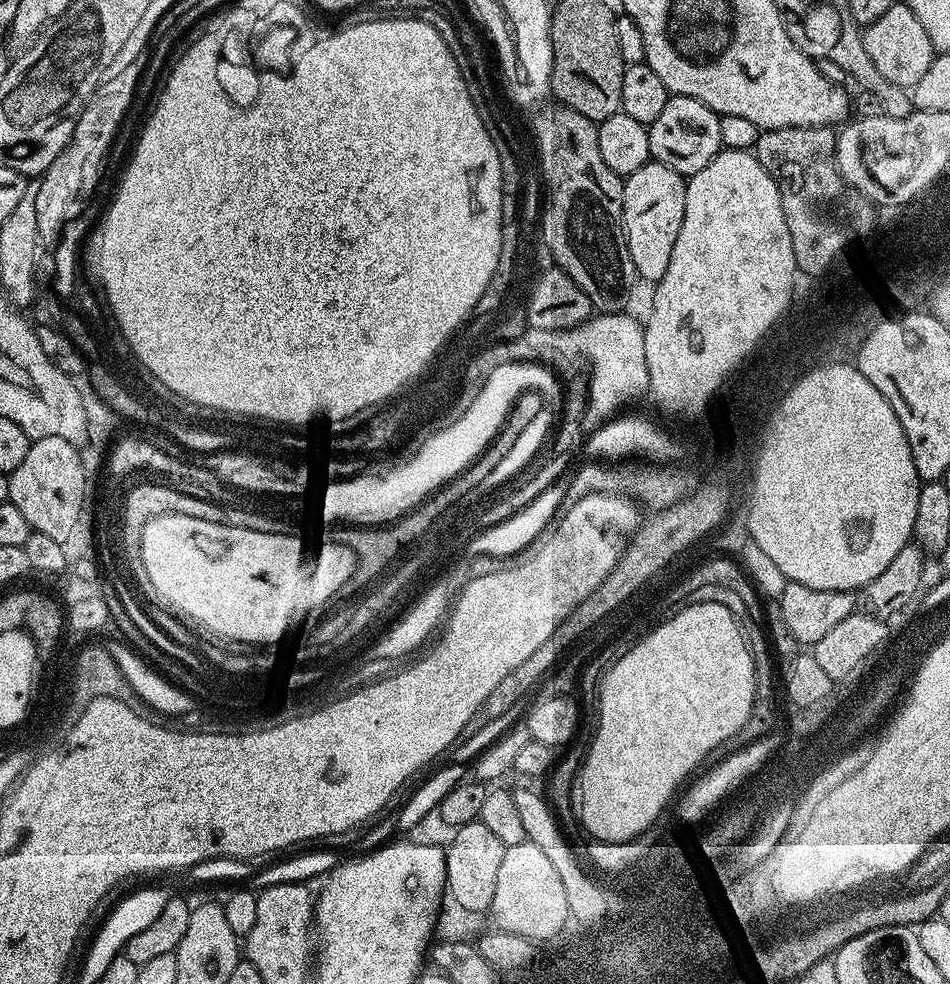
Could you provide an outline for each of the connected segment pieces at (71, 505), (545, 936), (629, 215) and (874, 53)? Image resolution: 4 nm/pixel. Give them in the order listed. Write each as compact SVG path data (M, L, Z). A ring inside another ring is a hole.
M42 438L33 440L26 458L8 476L11 504L22 510L32 532L63 540L75 524L81 523L80 511L84 508L84 479L86 473L78 450L66 442L66 438Z
M522 843L505 848L502 866L498 869L498 886L494 886L494 902L490 917L497 929L513 932L533 942L548 940L556 936L570 920L570 909L566 890L562 890L562 878L554 871L550 858L538 850L538 846Z
M655 162L642 165L624 180L624 234L635 275L657 281L666 274L670 250L674 250L678 230L682 230L687 189L685 177Z
M902 2L890 6L890 10L886 10L882 18L867 25L863 33L866 54L870 54L870 62L874 62L878 74L882 74L882 78L889 82L911 89L912 85L918 82L918 78L922 78L922 74L930 70L930 62L934 55L930 34L926 34L922 22L914 18L914 10L910 10L910 6Z

